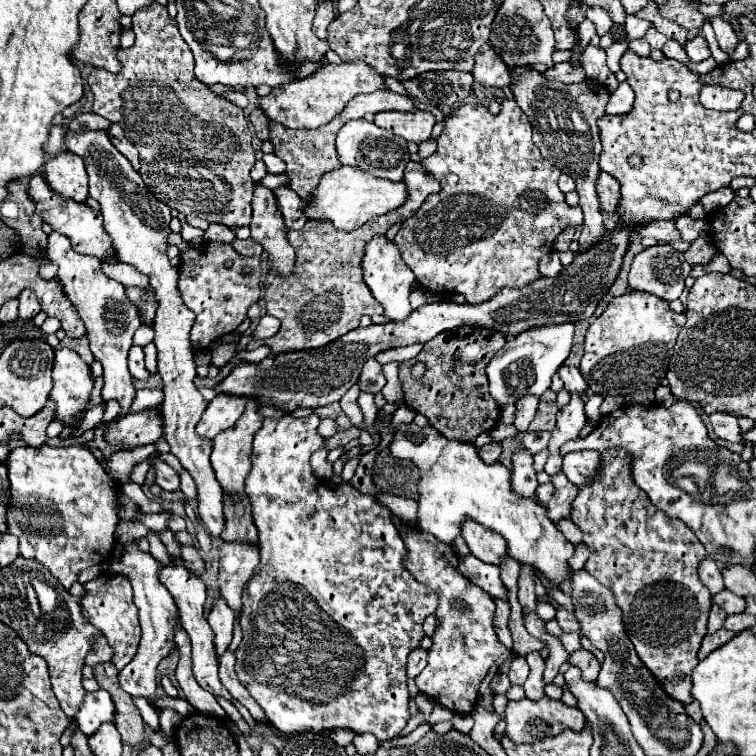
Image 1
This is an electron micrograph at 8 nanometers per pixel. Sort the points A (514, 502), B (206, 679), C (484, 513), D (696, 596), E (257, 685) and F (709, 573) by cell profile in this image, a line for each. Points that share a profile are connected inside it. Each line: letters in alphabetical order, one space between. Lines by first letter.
A C
B
D
E
F

